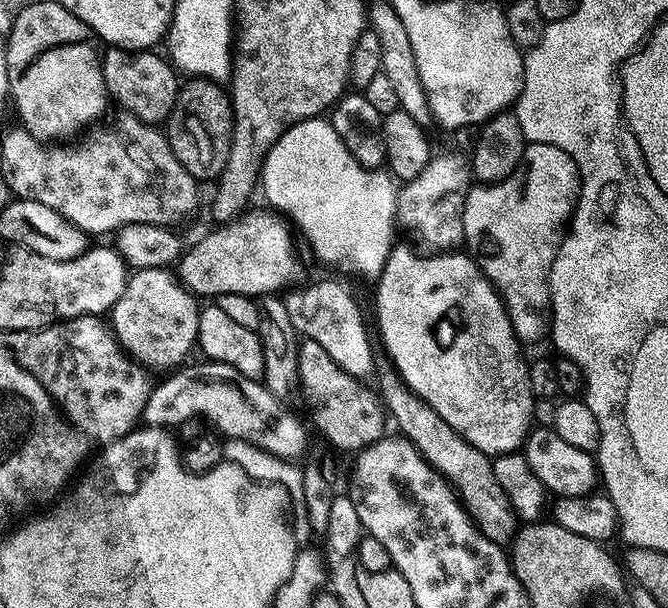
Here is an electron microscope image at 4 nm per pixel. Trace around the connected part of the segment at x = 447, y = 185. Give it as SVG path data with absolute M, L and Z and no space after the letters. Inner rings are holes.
M451 150L445 156L433 155L432 161L418 174L418 178L407 181L399 189L396 215L420 240L432 244L448 244L452 240L451 228L459 229L464 214L464 203L468 189L473 187L472 165L467 155Z

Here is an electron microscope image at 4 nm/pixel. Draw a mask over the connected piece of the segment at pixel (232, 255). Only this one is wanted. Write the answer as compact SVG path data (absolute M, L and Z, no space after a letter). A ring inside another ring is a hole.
M245 211L227 224L213 227L213 232L206 233L192 249L188 248L180 256L180 283L189 292L200 298L215 298L222 294L263 298L279 293L279 288L289 287L287 284L300 272L296 244L292 241L293 229L289 221L275 211L252 211Z

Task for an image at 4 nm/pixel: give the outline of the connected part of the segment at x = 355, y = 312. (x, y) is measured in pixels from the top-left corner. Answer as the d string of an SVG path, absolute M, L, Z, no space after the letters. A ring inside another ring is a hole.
M320 280L317 284L308 284L297 292L291 292L283 297L283 302L296 332L304 340L318 342L318 346L322 346L322 350L326 350L326 354L330 354L330 358L352 376L368 378L371 372L373 375L378 360L372 357L368 328L355 298L336 280Z

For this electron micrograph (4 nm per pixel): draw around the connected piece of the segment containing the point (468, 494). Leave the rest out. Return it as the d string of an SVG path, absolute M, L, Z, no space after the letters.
M381 363L378 368L378 395L387 415L396 419L396 424L400 427L397 428L399 435L405 436L432 466L448 477L456 495L460 497L460 503L468 511L478 530L486 534L486 538L490 538L490 542L501 546L511 545L518 531L518 517L498 478L494 478L490 457L466 442L466 438L459 436L425 400L404 384L403 377L391 363L385 363Z

